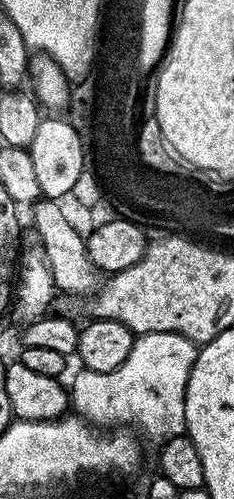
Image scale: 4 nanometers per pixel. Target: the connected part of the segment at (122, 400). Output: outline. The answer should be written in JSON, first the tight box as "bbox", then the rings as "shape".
{"bbox":[71,332,198,446],"shape":[[[142,332],[134,339],[131,354],[127,354],[123,366],[110,372],[78,371],[71,383],[72,411],[82,420],[105,430],[118,426],[138,428],[157,446],[172,436],[186,435],[187,378],[191,378],[191,366],[195,366],[198,351],[198,345],[183,338],[183,334]]]}

